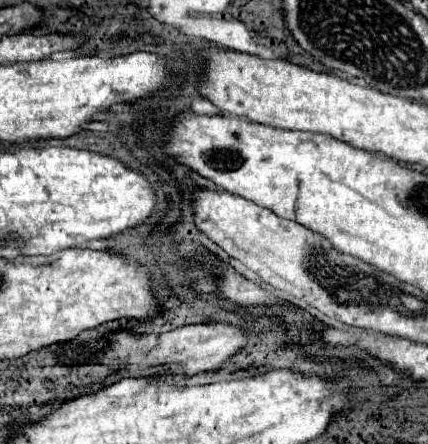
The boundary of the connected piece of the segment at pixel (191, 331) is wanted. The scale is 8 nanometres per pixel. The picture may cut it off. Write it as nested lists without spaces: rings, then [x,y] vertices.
[[[195,324],[195,326],[183,326],[173,332],[165,334],[141,334],[133,336],[127,332],[109,334],[107,344],[103,348],[101,364],[107,366],[163,366],[163,364],[179,364],[183,366],[183,372],[187,376],[193,376],[197,372],[215,370],[223,362],[227,362],[233,354],[237,354],[249,340],[249,336],[233,328],[229,324]]]

